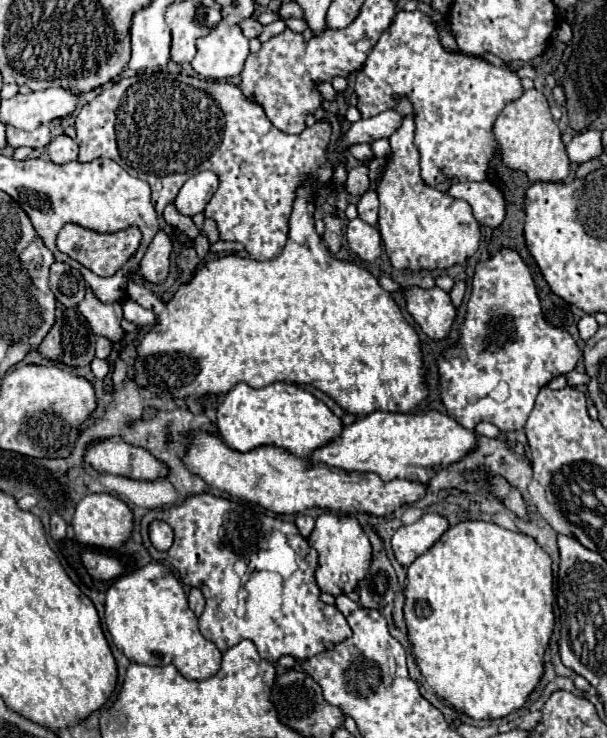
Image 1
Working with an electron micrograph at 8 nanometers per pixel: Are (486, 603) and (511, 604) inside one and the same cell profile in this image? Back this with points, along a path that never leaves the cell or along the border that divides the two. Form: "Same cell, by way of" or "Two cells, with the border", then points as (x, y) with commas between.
Same cell, by way of (498, 607)

